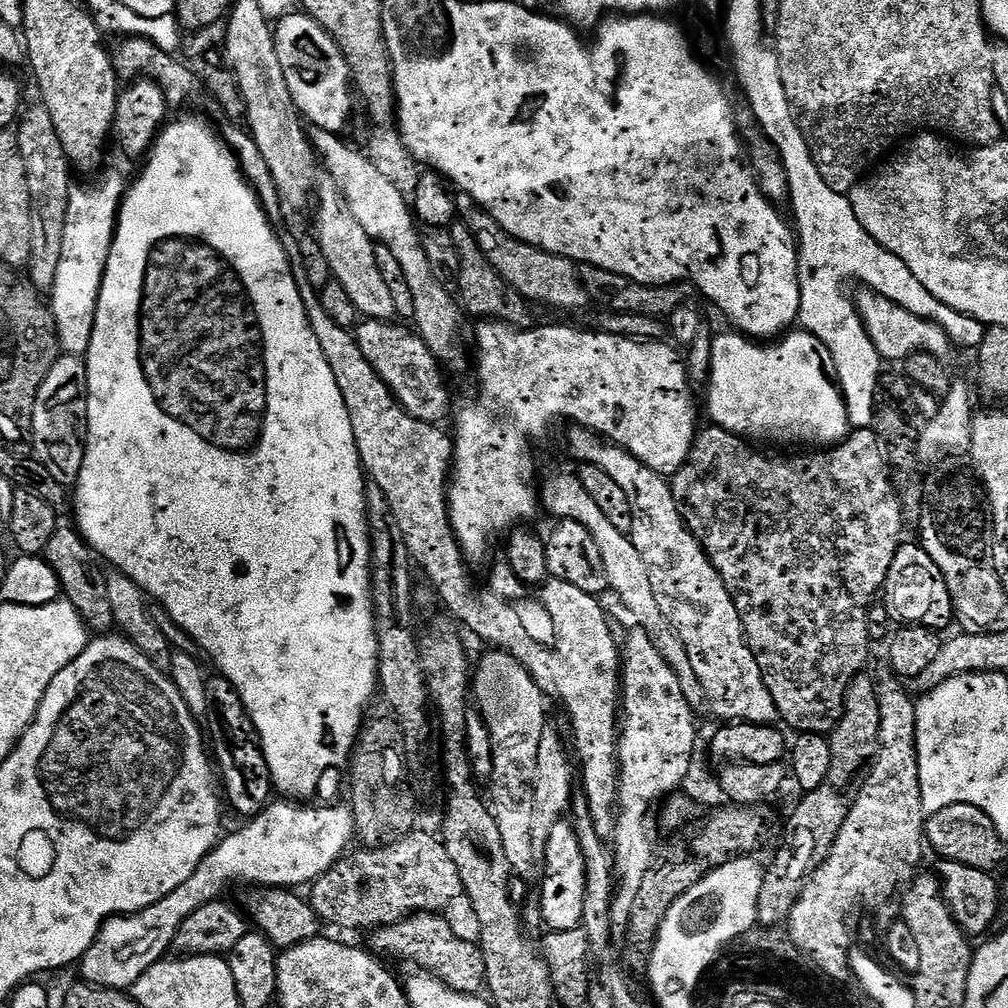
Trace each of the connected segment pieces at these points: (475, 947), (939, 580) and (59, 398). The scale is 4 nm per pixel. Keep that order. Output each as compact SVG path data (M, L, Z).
M428 912L411 914L405 920L376 928L371 936L370 946L377 955L410 962L417 969L439 977L456 992L475 995L485 987L484 952L477 943L456 937L443 915Z
M901 543L888 571L888 583L882 592L883 607L889 621L900 626L920 624L923 628L941 630L954 619L950 590L942 570L919 543Z
M63 353L58 356L54 366L47 372L46 378L42 382L42 386L39 387L39 392L36 395L34 418L32 419L32 435L30 444L33 444L34 450L32 450L35 459L40 460L50 474L54 475L54 478L58 482L72 486L75 485L77 478L80 476L82 462L84 461L84 446L87 443L88 434L88 367L87 363L79 356L73 356L73 354Z

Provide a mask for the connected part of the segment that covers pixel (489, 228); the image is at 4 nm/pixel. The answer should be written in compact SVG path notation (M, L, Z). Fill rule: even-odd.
M457 191L455 198L456 215L476 235L476 241L480 243L482 254L486 254L486 262L490 262L490 266L494 266L494 270L498 270L498 274L502 274L502 278L506 278L506 282L510 282L510 286L514 286L514 290L518 290L518 294L522 294L533 305L545 304L548 308L561 308L564 312L580 312L584 307L589 307L590 299L580 281L579 267L573 261L567 260L565 256L550 254L538 246L530 246L526 242L514 238L514 234L502 230L502 226L498 226L498 222L494 222L490 213L470 194Z

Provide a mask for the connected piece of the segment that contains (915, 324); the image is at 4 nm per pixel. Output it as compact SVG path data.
M861 287L859 291L854 296L856 311L859 312L881 361L903 362L916 352L929 352L944 358L948 351L953 351L952 339L942 325L934 323L933 320L923 320L918 314L910 314L910 310L898 306L898 302L872 291L871 288Z

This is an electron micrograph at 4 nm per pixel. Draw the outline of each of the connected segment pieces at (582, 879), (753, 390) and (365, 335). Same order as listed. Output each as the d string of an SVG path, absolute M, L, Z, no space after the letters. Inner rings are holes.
M563 818L554 826L546 844L542 872L543 868L544 885L538 893L543 923L554 932L581 927L584 923L582 906L586 902L586 862L582 858L575 823Z
M727 330L710 347L710 355L712 358L712 373L708 375L708 383L706 391L708 391L708 412L712 415L711 423L718 428L724 428L728 432L733 432L736 436L742 436L749 441L769 440L772 444L804 444L800 446L831 446L833 444L841 444L843 440L847 440L850 431L848 422L848 407L844 401L844 392L840 389L840 379L838 378L838 370L834 366L834 358L830 354L830 350L826 350L826 346L814 334L803 330L792 330L787 334L781 335L775 342L757 342L755 339L749 338L739 331Z
M363 319L354 335L359 349L375 372L386 382L396 400L411 417L427 424L439 425L450 410L450 394L444 384L442 366L423 339L411 329L406 330L396 322Z

